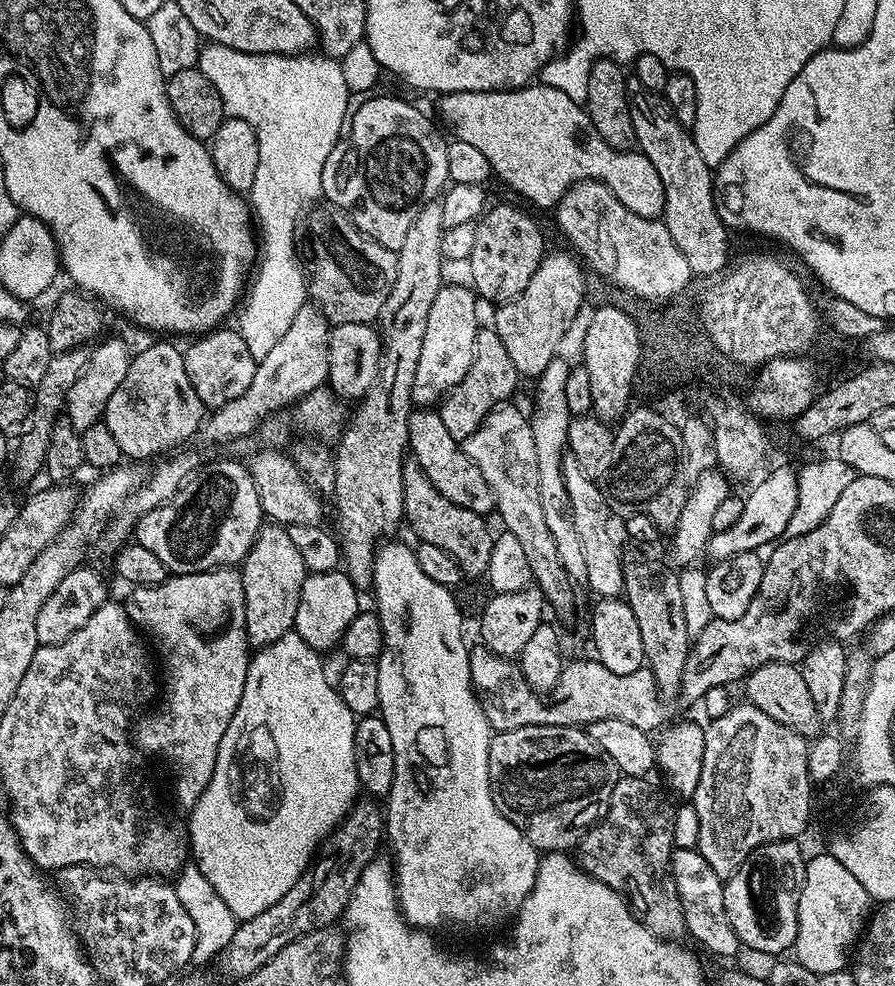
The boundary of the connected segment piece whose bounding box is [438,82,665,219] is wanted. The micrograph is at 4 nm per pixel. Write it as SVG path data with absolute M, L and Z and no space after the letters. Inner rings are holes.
M542 83L520 89L498 91L452 91L439 97L440 116L455 139L475 146L490 162L493 175L516 193L540 208L553 209L569 188L582 180L602 181L622 206L638 217L659 219L664 212L665 194L662 178L639 150L610 147L590 121L583 105L571 101L562 90Z

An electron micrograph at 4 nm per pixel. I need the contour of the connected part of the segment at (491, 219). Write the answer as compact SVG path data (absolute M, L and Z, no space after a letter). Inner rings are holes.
M500 204L497 208L489 207L479 220L475 221L476 233L474 234L474 250L470 250L470 258L466 261L466 269L472 275L470 281L477 297L481 301L493 300L493 305L499 306L508 303L509 300L518 298L530 278L534 278L534 270L538 270L540 261L546 255L544 248L544 236L540 228L520 208L511 208L508 204Z

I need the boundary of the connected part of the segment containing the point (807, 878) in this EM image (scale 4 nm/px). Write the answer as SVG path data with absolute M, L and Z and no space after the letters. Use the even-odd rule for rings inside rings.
M830 854L816 856L807 861L804 866L804 879L800 885L798 893L798 934L796 935L795 944L849 944L855 949L865 927L866 921L870 916L870 898L838 862Z

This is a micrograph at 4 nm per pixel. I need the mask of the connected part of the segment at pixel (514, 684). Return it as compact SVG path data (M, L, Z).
M483 646L469 647L468 657L472 689L493 733L518 730L522 726L587 726L602 718L619 718L649 734L655 733L655 728L665 727L665 701L658 695L654 674L646 666L634 670L634 674L614 674L595 658L569 659L556 685L543 696L529 686L515 659L496 656Z

